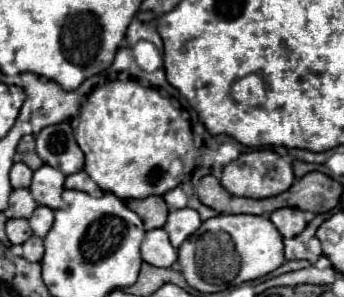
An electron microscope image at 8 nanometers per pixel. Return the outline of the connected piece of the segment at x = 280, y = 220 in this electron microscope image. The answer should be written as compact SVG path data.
M281 208L275 210L269 220L277 226L277 230L283 234L283 238L293 238L297 234L303 232L303 228L307 226L307 218L305 212L297 210L297 208Z

